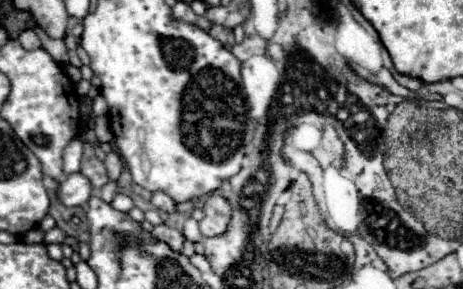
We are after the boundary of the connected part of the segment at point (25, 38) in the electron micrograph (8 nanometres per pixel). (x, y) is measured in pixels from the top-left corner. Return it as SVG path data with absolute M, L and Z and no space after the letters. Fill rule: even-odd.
M24 30L20 36L18 36L20 44L26 48L26 50L34 50L34 48L40 48L40 38L36 36L34 30Z

